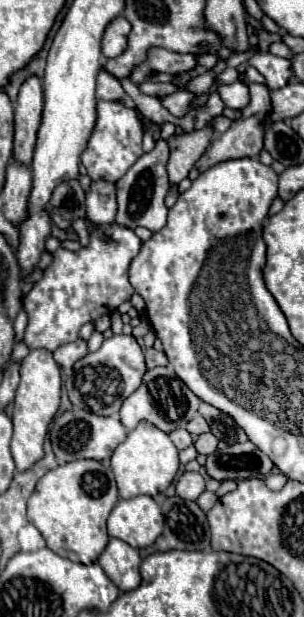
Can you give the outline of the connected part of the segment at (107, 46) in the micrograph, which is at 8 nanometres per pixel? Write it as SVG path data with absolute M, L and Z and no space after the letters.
M119 16L115 18L105 34L103 34L103 54L105 58L117 58L119 54L123 54L123 50L127 48L127 34L131 32L131 24Z

